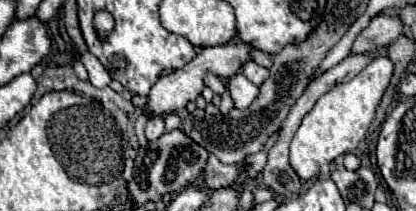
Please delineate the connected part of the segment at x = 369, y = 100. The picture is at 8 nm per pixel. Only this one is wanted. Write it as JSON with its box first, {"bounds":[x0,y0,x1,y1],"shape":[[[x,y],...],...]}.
{"bounds":[290,55,394,181],"shape":[[[380,55],[370,65],[366,65],[352,81],[332,87],[316,101],[312,111],[302,119],[290,143],[290,165],[302,181],[316,177],[322,165],[354,151],[360,145],[360,141],[368,133],[384,91],[390,85],[392,71],[394,63],[386,55]]]}

